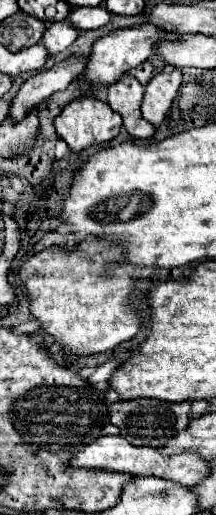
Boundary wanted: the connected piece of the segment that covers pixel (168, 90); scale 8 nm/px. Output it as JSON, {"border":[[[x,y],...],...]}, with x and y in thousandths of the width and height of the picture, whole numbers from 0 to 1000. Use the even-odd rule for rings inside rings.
{"border":[[[796,136],[796,140],[750,140],[731,148],[713,148],[667,179],[667,194],[657,194],[657,225],[731,245],[769,233],[769,221],[787,214],[787,202],[824,179],[843,163],[843,140],[833,136]]]}

